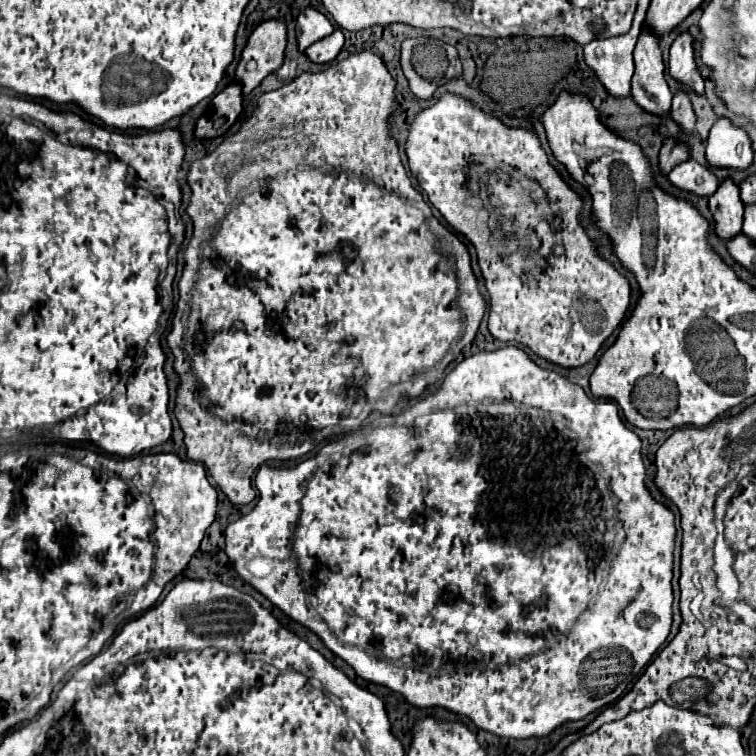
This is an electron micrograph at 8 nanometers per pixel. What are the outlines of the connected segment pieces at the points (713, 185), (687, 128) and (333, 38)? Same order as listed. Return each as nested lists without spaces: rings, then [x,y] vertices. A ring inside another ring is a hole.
[[[687,160],[679,164],[667,174],[667,178],[675,188],[691,192],[695,196],[711,196],[719,186],[711,168],[701,166],[695,160]]]
[[[677,92],[673,96],[671,118],[681,126],[683,132],[693,132],[693,128],[695,128],[695,112],[693,112],[691,102],[689,102],[685,92]]]
[[[335,30],[329,38],[323,38],[319,42],[315,42],[313,46],[309,46],[305,50],[307,58],[311,62],[317,62],[317,64],[325,64],[325,62],[331,62],[337,58],[337,54],[341,52],[343,48],[343,32],[341,30]]]

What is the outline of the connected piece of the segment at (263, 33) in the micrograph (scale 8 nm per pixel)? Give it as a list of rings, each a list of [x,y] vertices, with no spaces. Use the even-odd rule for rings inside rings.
[[[267,20],[253,30],[235,68],[235,82],[241,82],[243,96],[257,88],[267,74],[283,64],[285,46],[287,30],[281,20]]]

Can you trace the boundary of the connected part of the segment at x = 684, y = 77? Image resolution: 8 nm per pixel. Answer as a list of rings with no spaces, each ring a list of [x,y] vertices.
[[[679,34],[677,40],[671,46],[669,52],[669,76],[675,78],[685,88],[697,92],[697,96],[703,94],[703,78],[697,72],[695,56],[693,56],[693,38],[691,34]]]

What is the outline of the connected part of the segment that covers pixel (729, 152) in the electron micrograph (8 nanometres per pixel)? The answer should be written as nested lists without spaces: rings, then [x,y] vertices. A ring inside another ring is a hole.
[[[727,118],[715,120],[707,140],[705,160],[711,168],[747,170],[753,162],[753,150],[747,132],[733,126]]]

